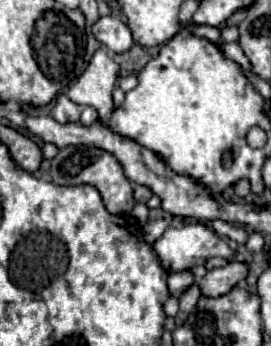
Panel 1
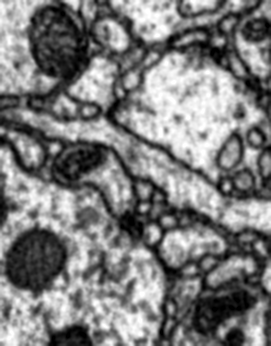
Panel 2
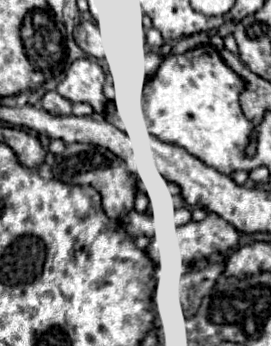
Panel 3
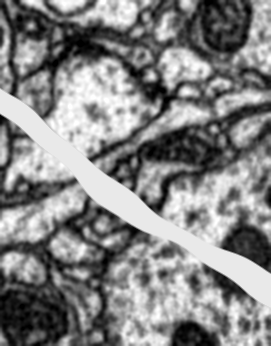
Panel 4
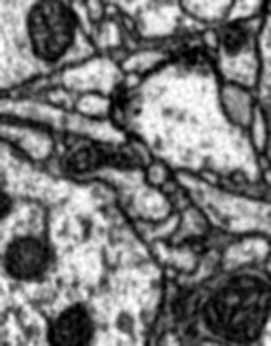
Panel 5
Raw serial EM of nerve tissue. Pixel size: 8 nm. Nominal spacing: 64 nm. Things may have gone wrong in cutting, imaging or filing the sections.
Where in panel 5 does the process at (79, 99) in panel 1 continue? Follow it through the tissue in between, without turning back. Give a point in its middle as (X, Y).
(100, 74)

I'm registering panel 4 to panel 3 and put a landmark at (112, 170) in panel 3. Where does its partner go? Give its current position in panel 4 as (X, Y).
(159, 160)

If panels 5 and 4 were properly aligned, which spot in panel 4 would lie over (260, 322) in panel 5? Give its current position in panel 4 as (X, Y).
(4, 332)

